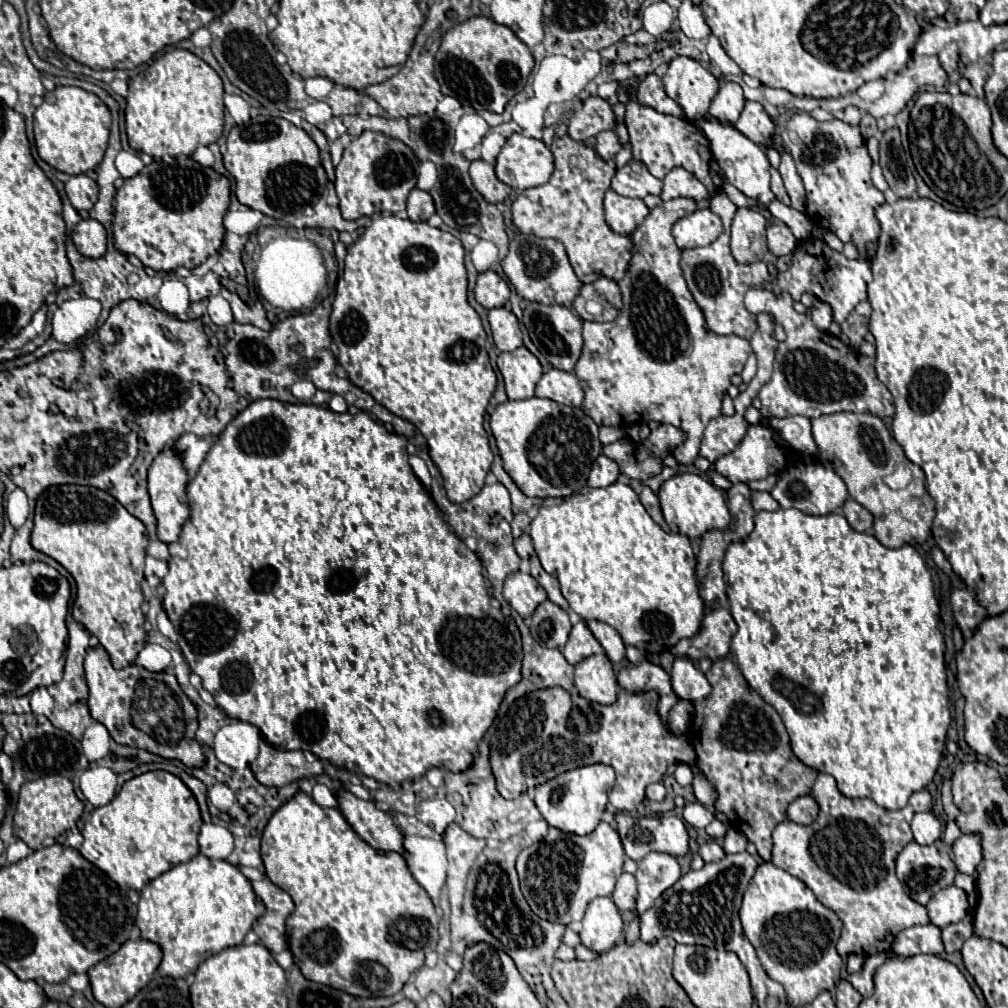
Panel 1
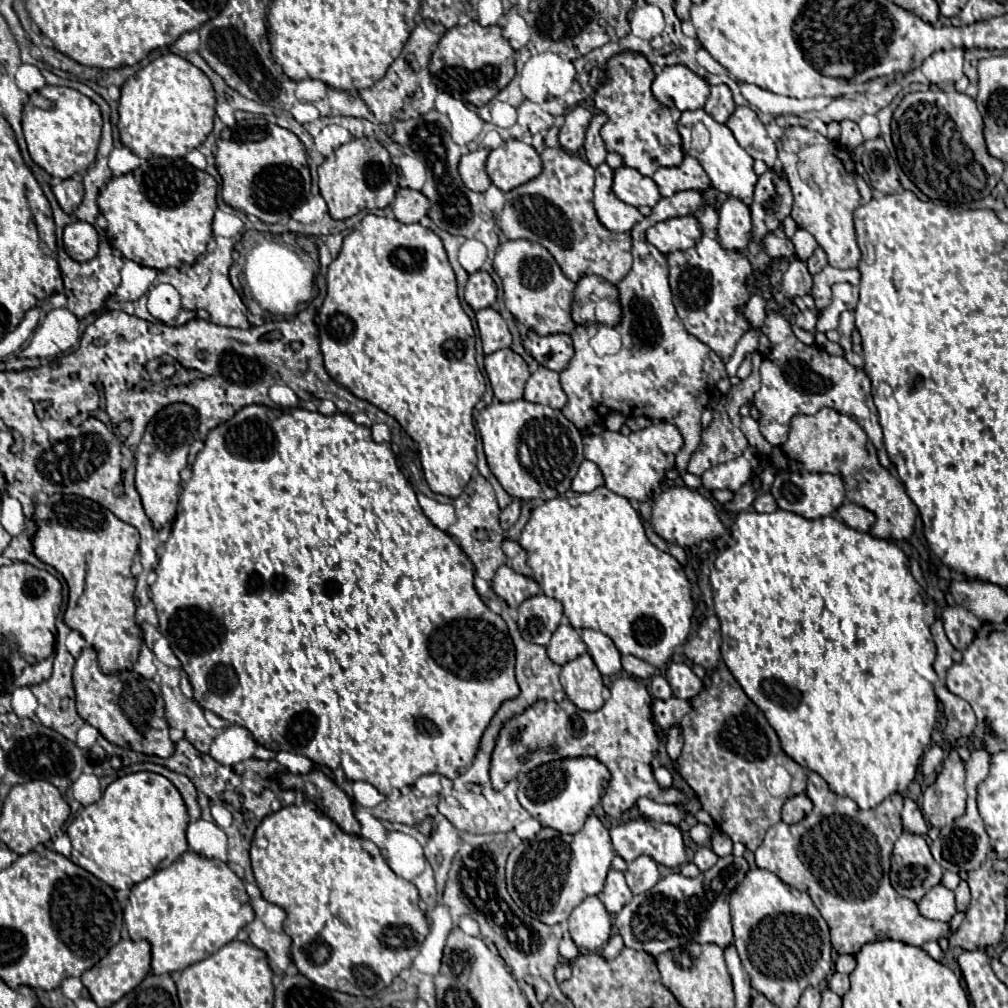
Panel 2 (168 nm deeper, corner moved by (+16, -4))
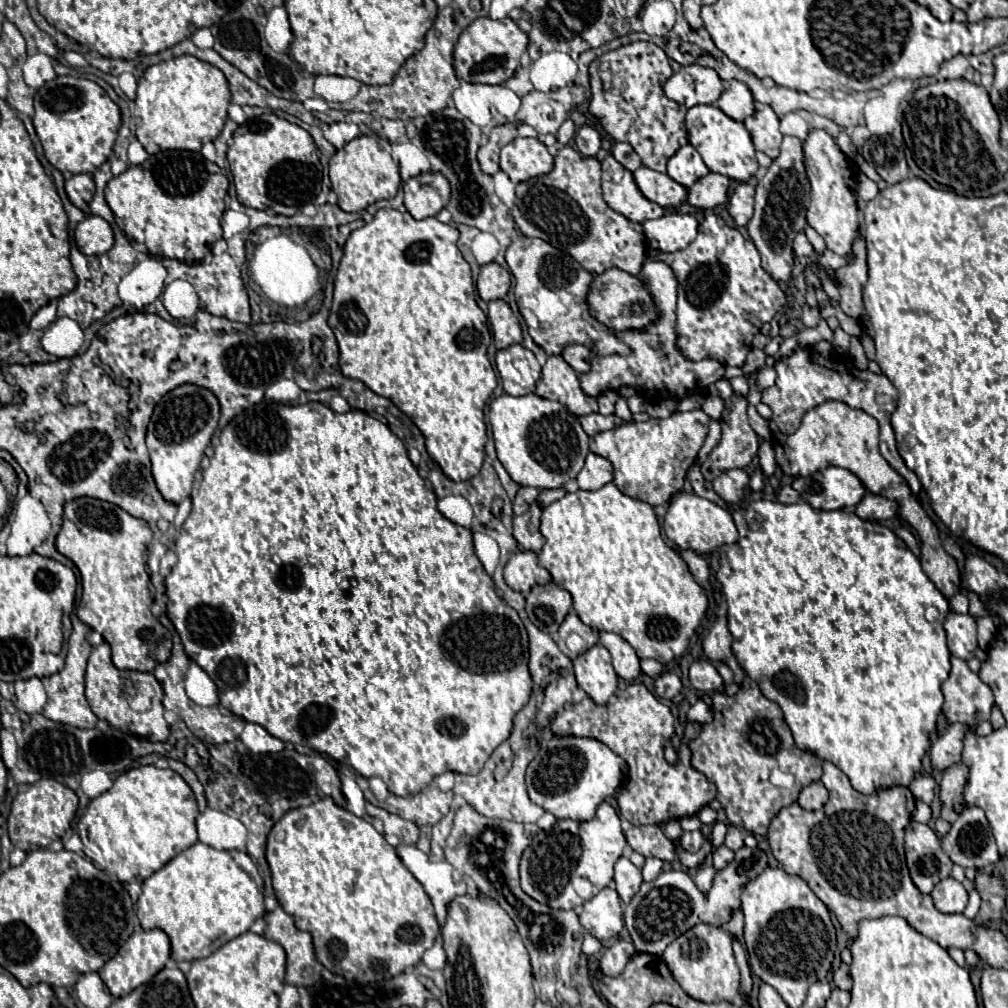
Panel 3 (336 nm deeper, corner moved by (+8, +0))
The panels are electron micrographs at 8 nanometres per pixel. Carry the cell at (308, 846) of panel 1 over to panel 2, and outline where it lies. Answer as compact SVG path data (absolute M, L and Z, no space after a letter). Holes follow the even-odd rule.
M306 801L302 805L288 805L288 807L272 813L268 817L264 817L264 821L258 825L258 829L255 831L250 848L250 859L254 877L256 877L256 885L260 887L262 897L286 911L284 933L292 939L292 947L290 947L292 963L298 967L300 975L308 977L312 983L316 983L320 987L326 987L326 989L336 989L340 993L356 995L356 997L374 997L376 991L386 989L402 969L408 969L412 965L412 959L416 957L420 943L428 935L428 921L426 921L424 913L418 907L418 899L420 899L418 889L410 881L404 881L402 877L398 877L388 867L384 857L380 857L380 849L376 849L376 845L372 845L372 841L366 841L362 837L354 837L354 835L344 833L312 801Z

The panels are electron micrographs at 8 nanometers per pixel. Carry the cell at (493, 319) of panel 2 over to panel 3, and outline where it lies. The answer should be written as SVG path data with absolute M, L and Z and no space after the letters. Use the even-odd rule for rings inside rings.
M502 299L488 303L488 319L492 323L492 333L498 349L514 343L522 343L522 329L518 317L512 313L510 305Z

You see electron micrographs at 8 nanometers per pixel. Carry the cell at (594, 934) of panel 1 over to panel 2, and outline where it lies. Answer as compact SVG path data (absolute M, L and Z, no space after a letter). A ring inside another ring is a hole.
M586 897L568 919L570 937L580 949L600 951L612 935L612 917L598 897Z

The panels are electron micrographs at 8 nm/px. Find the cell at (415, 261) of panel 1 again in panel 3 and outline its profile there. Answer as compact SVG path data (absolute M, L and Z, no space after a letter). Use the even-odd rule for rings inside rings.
M380 209L370 223L364 227L356 229L350 233L346 245L344 245L344 257L340 261L338 273L336 273L336 283L334 283L334 301L332 301L332 311L328 317L328 325L332 327L338 345L340 345L340 369L346 377L360 379L366 387L370 387L376 395L382 395L390 399L402 413L406 413L414 425L422 431L426 439L426 449L430 457L442 467L442 471L452 479L452 481L466 481L472 479L486 457L485 443L488 439L486 423L484 423L484 405L490 399L492 391L496 389L496 373L490 365L488 359L488 345L492 341L490 329L488 329L488 319L484 311L476 303L474 295L474 281L472 281L472 271L468 261L462 257L456 241L460 233L456 227L440 223L436 217L428 217L422 221L416 221L410 213L402 213L398 209Z

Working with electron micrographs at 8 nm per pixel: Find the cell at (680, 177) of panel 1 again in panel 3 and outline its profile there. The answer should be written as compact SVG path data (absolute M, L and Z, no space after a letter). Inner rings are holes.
M690 143L680 147L668 161L668 175L684 187L692 187L700 177L708 173L710 169L704 165L702 157Z

